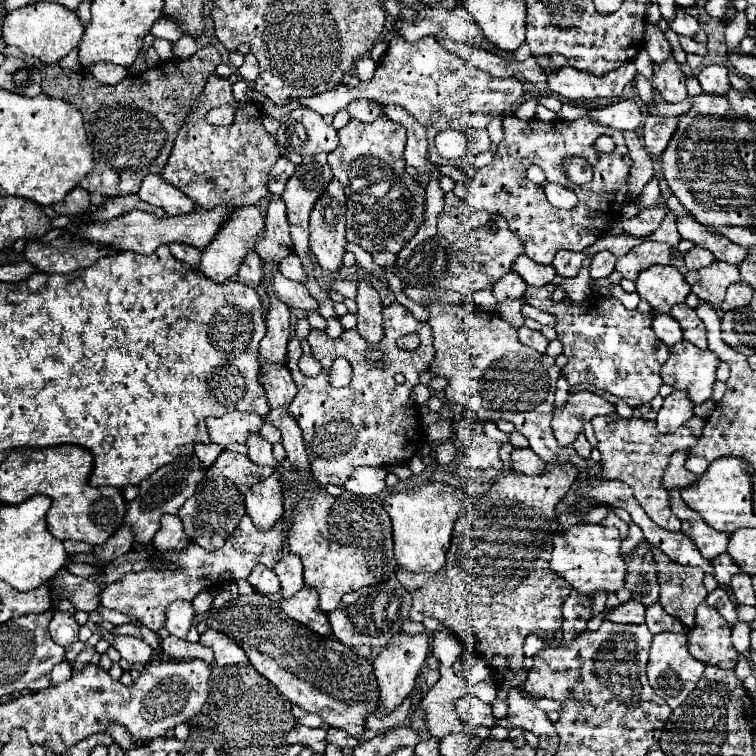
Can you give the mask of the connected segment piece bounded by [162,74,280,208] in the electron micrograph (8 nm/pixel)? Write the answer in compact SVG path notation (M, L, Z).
M216 74L210 76L204 92L196 98L196 104L192 106L192 112L186 118L186 124L180 128L172 154L168 158L168 164L162 170L162 178L176 186L178 190L182 190L186 196L190 196L200 208L216 208L216 206L248 206L248 204L256 204L260 200L264 200L268 196L268 188L266 188L266 180L268 180L268 172L274 166L274 162L280 158L278 152L278 144L274 140L272 134L266 132L266 128L262 126L262 112L256 104L248 102L244 106L238 108L236 120L232 126L212 126L206 122L206 114L222 104L232 102L232 84L224 78L218 78Z

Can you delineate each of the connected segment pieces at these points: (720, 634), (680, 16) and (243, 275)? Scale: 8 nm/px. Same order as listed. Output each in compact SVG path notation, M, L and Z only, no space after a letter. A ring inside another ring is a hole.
M700 604L696 610L696 626L688 630L688 648L696 660L710 666L734 668L738 662L728 622L706 604Z
M676 8L676 16L670 22L670 30L674 30L680 36L694 36L694 32L700 28L700 22L694 20L690 14L686 14L682 8Z
M252 252L246 262L242 264L240 268L240 274L238 274L238 280L244 282L244 284L250 284L250 286L258 286L262 282L262 272L260 272L260 258Z

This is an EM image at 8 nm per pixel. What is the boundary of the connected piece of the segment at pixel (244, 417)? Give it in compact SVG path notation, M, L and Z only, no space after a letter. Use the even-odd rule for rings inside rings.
M234 410L222 418L208 418L206 424L212 442L228 446L228 444L244 444L248 440L248 434L260 434L264 420L258 414Z

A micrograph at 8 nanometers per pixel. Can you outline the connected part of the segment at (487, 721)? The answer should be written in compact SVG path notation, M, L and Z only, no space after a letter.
M464 696L460 700L456 700L456 712L460 716L460 720L478 726L478 728L494 728L498 726L490 704L478 700L476 696Z

